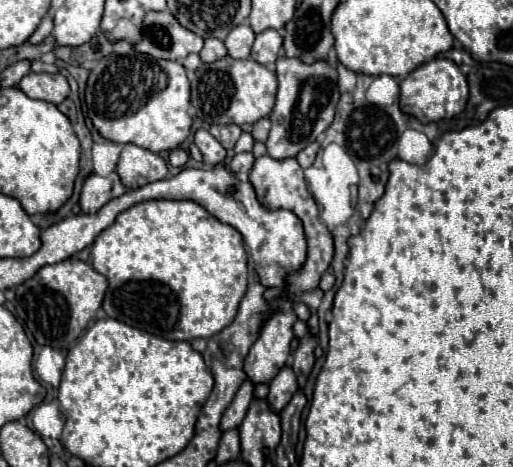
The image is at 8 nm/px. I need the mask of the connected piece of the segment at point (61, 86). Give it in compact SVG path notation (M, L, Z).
M28 73L20 85L18 85L28 97L32 99L42 99L42 101L48 101L48 103L62 103L68 93L70 93L70 87L68 87L68 81L64 75L56 73L56 75L50 75L50 73Z

